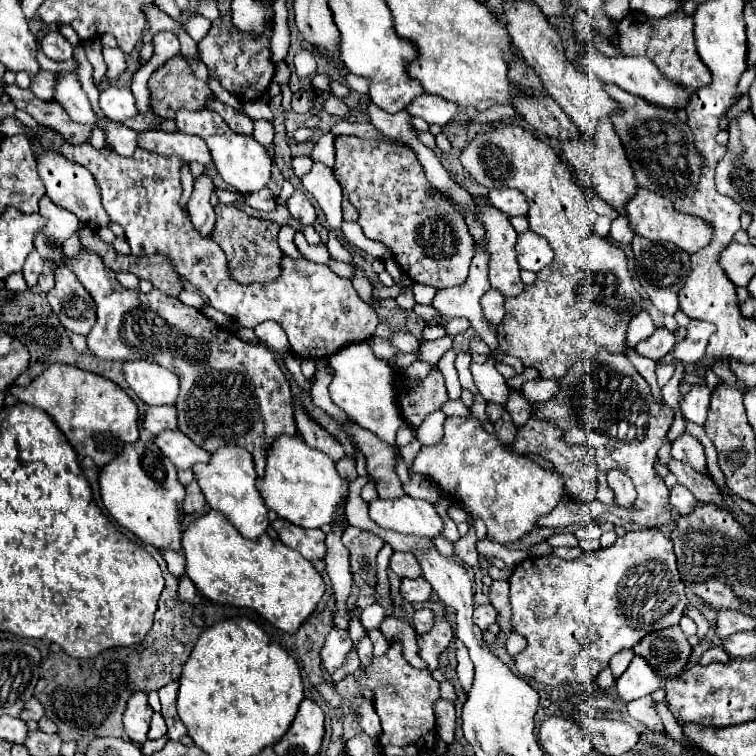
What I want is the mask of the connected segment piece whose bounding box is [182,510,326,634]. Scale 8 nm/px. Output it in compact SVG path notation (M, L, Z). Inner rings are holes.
M208 510L208 514L192 522L184 530L182 546L186 574L204 598L216 604L252 608L270 624L290 634L306 622L326 592L322 576L304 556L268 534L256 540L244 538L218 510ZM202 554L208 556L202 558Z

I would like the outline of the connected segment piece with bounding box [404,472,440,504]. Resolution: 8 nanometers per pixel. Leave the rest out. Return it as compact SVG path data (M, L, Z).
M410 472L410 476L412 476L410 484L404 486L406 494L416 496L416 498L424 498L424 500L428 500L428 502L432 502L432 504L440 498L438 488L434 486L434 482L428 482L428 478L424 478L424 476L420 476L420 474L412 474L412 472Z

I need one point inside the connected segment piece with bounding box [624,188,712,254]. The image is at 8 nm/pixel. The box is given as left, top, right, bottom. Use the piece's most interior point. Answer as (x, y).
(651, 215)

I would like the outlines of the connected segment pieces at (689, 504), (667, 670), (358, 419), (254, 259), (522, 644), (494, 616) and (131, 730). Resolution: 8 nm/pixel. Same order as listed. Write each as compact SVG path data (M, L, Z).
M676 484L670 492L670 504L676 512L680 514L690 514L694 508L696 508L696 498L692 496L692 492L686 488L686 486L680 486Z
M680 626L656 630L656 634L648 634L648 638L642 638L634 646L634 652L646 658L662 676L680 674L688 662L690 650L692 648Z
M368 342L340 348L330 356L330 368L334 370L334 380L330 382L332 402L340 406L358 426L374 432L380 440L398 450L396 430L404 424L404 418L394 398L394 368L386 360L376 358Z
M218 204L216 208L216 228L212 232L212 238L220 244L228 258L228 272L232 278L240 284L252 284L252 282L274 282L278 274L282 274L282 258L284 252L278 248L276 234L280 226L270 220L258 220L250 218L244 212L240 212L236 206Z
M510 634L506 640L506 648L508 648L508 654L514 658L514 654L520 654L526 648L526 640L520 634Z
M484 604L484 606L476 606L474 610L474 622L476 626L480 626L482 630L486 630L490 624L494 624L498 620L498 612L494 610L492 604Z
M146 692L132 694L128 700L128 708L124 712L126 736L136 744L144 744L146 732L150 726L150 718L152 718L152 708L148 704L148 694Z

